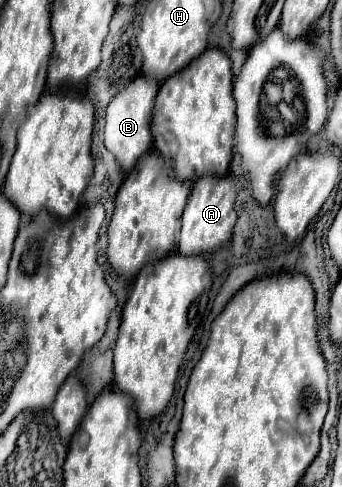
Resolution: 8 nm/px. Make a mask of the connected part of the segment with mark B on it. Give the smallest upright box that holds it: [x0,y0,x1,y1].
[104,76,158,174]

